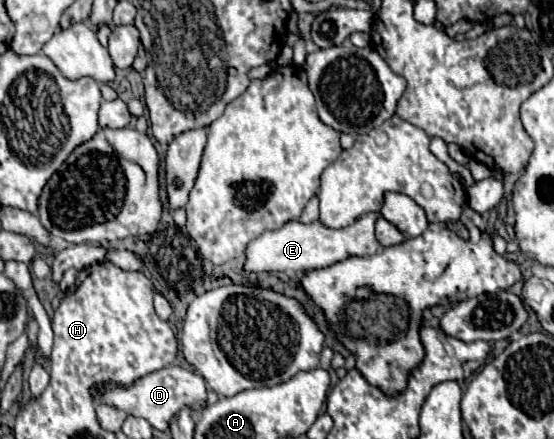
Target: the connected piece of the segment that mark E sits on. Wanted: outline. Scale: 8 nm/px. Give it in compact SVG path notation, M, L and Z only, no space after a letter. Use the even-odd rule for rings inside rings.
M367 213L367 215L361 215L355 223L341 227L341 229L329 229L319 219L315 219L311 223L289 221L277 231L265 231L261 237L253 239L247 245L243 269L255 271L255 273L263 273L263 271L305 273L305 271L335 265L353 255L375 255L381 249L377 245L375 233L373 233L375 219L377 219L375 213Z

